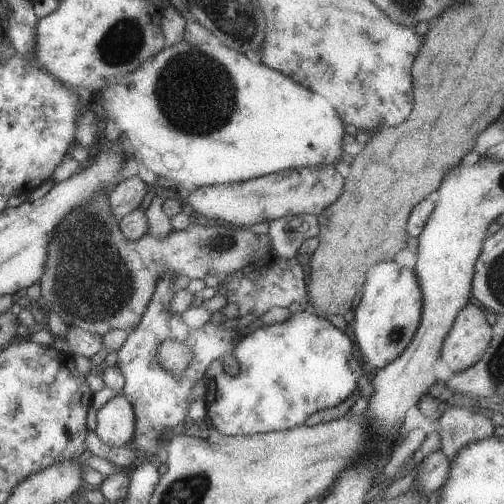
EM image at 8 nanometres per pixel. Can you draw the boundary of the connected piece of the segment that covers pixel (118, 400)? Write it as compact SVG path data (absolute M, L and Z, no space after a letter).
M115 395L97 412L97 435L110 447L130 445L136 430L134 407L122 395Z

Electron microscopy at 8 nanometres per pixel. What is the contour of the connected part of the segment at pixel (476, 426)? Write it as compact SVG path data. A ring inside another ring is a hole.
M452 404L438 420L437 432L440 435L441 449L450 462L462 447L494 434L495 425L490 413L481 406L469 410Z

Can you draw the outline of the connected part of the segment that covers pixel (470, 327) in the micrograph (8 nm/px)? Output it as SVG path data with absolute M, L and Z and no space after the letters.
M468 303L456 315L453 327L444 339L443 347L441 348L441 358L454 373L466 370L482 358L482 355L489 347L492 337L493 326L486 320L484 310L472 303Z

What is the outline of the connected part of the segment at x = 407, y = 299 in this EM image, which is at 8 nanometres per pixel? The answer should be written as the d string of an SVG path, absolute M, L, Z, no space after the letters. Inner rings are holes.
M384 261L370 267L362 291L362 299L354 312L354 338L366 364L376 369L384 368L386 364L398 358L414 338L422 318L422 291L415 272L410 268L401 268L395 261Z

